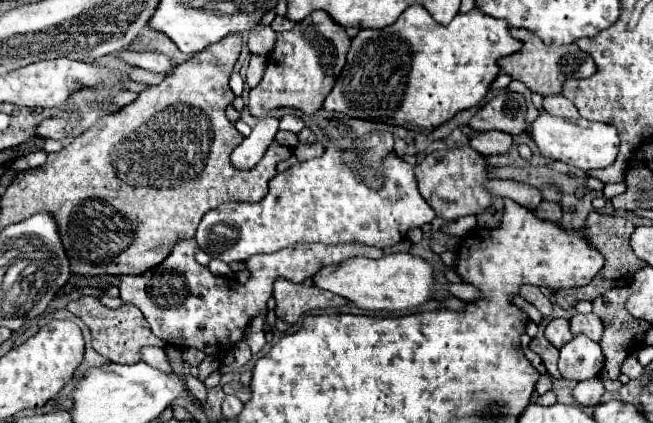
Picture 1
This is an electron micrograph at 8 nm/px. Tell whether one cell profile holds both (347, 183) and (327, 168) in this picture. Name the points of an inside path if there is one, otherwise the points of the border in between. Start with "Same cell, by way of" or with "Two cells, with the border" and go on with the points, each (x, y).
Same cell, by way of (341, 170)

